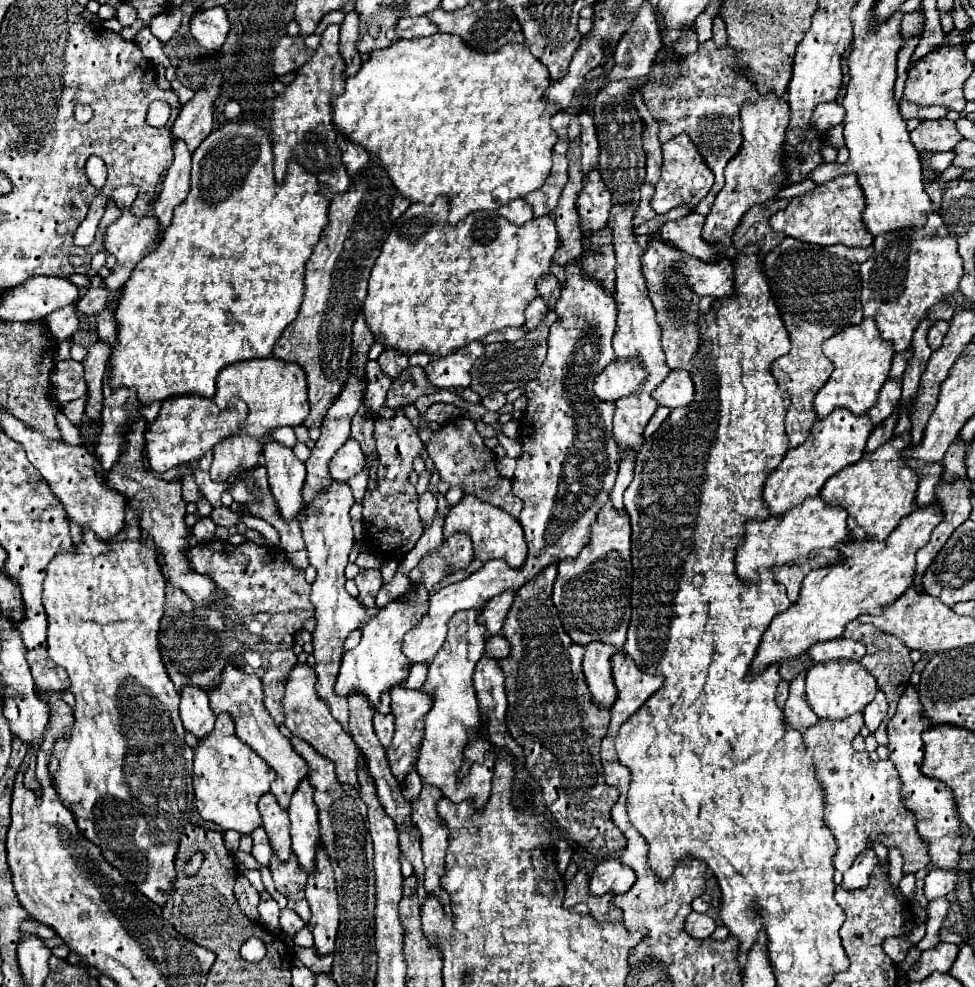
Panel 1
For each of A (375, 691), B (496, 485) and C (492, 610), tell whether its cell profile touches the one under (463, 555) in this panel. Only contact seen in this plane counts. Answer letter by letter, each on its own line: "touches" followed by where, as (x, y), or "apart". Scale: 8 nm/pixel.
A: touches (422, 584)
B: apart
C: apart

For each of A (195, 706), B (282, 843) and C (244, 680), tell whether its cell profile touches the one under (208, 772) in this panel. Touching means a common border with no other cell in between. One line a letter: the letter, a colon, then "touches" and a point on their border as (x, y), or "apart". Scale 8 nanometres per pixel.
A: touches (212, 730)
B: touches (258, 809)
C: touches (250, 746)

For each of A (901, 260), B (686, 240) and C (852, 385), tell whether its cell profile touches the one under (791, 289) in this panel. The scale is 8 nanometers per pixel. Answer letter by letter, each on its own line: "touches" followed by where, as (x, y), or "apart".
A: touches (860, 280)
B: apart
C: touches (830, 362)

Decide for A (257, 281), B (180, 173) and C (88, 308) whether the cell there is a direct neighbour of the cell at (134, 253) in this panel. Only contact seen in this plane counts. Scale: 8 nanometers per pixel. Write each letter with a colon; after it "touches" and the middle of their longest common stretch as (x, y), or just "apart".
A: touches (141, 258)
B: touches (158, 223)
C: touches (105, 286)

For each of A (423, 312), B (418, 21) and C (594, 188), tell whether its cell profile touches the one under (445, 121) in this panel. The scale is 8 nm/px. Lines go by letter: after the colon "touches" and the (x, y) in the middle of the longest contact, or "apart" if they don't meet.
A: touches (449, 209)
B: touches (418, 36)
C: apart

